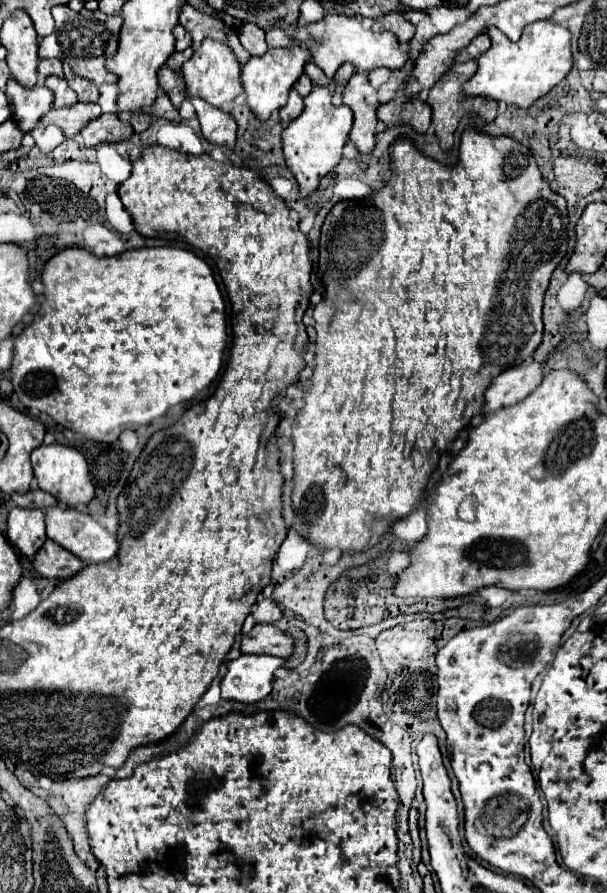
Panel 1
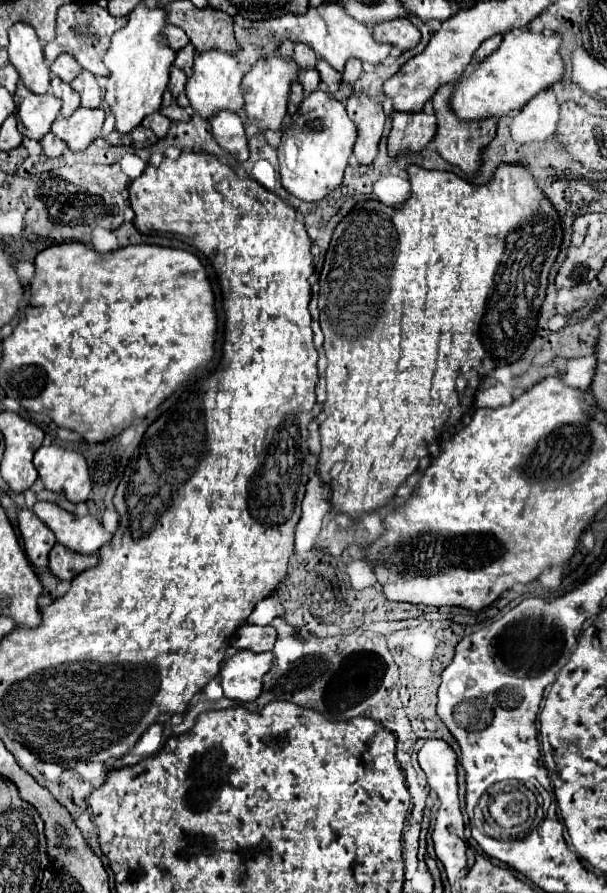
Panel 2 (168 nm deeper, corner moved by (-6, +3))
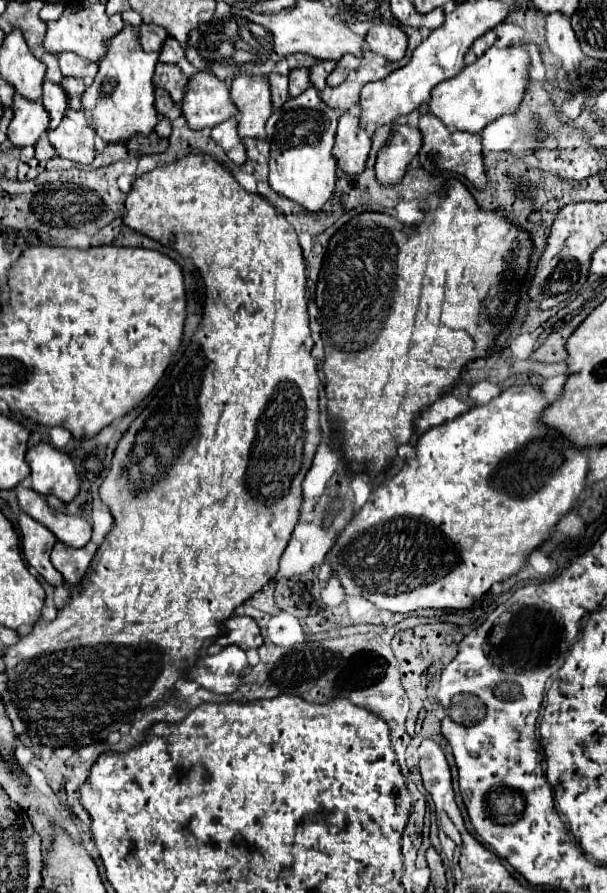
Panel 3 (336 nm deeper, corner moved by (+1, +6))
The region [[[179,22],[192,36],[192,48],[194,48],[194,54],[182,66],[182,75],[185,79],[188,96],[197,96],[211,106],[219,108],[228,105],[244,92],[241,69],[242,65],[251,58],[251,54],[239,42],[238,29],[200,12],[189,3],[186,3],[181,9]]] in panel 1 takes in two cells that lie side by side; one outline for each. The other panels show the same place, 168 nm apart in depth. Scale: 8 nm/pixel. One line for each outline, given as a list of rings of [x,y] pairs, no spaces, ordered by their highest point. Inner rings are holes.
[[[186,3],[181,9],[179,22],[192,36],[192,48],[194,50],[197,50],[203,43],[203,39],[208,37],[229,45],[241,65],[244,65],[251,58],[251,54],[239,42],[238,29],[228,26],[225,22],[215,17],[200,12],[197,8],[190,6],[189,3]]]
[[[208,37],[203,39],[201,46],[194,50],[194,54],[182,66],[188,96],[197,96],[211,106],[219,108],[228,105],[244,92],[241,69],[242,65],[237,61],[237,57],[229,45]]]

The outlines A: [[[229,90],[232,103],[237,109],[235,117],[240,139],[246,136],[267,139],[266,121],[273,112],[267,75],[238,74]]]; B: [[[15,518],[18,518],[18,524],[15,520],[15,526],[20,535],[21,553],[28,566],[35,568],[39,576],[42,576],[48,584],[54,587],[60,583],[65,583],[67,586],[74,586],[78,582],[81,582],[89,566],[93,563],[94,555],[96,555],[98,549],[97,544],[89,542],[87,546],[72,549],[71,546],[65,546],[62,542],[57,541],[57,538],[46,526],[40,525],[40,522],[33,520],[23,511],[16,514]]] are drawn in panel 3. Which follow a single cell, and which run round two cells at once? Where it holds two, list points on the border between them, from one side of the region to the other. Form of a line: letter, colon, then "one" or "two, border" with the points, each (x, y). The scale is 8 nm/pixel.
A: one
B: two, border (57, 541), (52, 547), (49, 559), (51, 565), (62, 576), (63, 582)

